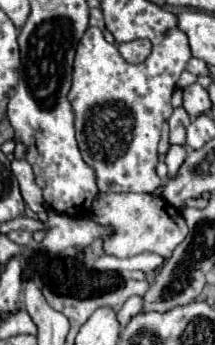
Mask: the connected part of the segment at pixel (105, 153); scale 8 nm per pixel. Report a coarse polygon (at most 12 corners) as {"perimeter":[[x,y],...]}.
{"perimeter":[[176,26],[142,64],[100,28],[76,48],[76,140],[100,192],[154,192],[160,126],[192,58]]}

